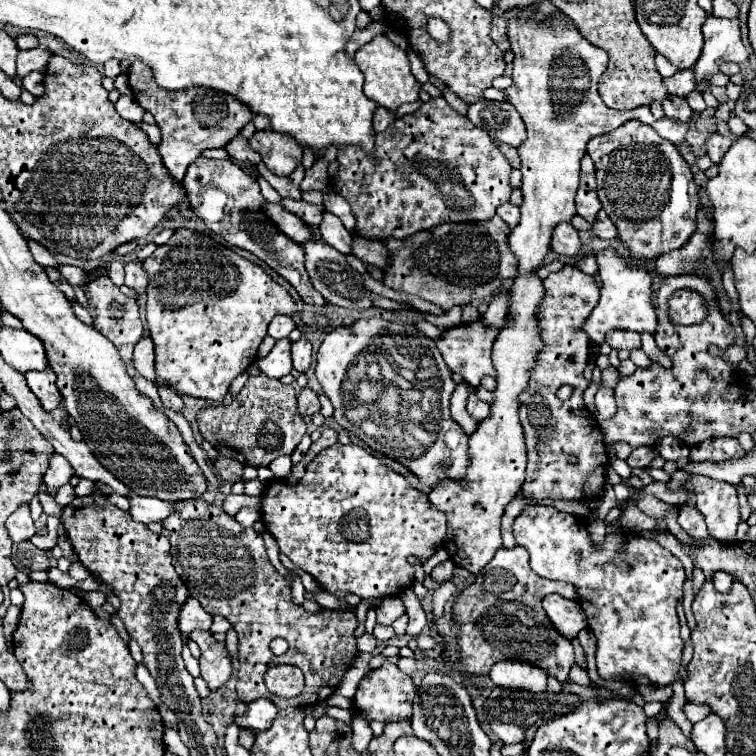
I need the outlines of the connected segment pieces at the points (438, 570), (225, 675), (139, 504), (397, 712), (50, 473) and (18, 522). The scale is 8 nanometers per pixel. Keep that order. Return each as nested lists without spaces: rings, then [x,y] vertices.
[[[448,559],[448,561],[440,563],[438,567],[434,567],[434,571],[430,573],[430,577],[434,581],[438,581],[438,583],[444,583],[444,581],[448,581],[452,577],[452,571],[454,571],[454,563]]]
[[[192,631],[190,637],[200,647],[198,663],[200,663],[202,679],[206,681],[210,691],[220,689],[232,675],[232,663],[226,645],[216,641],[210,631]]]
[[[136,493],[126,495],[130,501],[130,517],[138,523],[150,523],[150,521],[164,521],[172,511],[174,505],[168,501],[160,501],[154,497],[142,497]]]
[[[386,661],[380,669],[372,671],[366,679],[360,681],[356,697],[354,697],[354,707],[366,717],[366,721],[402,721],[412,717],[412,701],[416,697],[416,685],[412,683],[410,675],[402,673],[392,661]]]
[[[52,455],[52,461],[50,461],[50,469],[46,471],[44,475],[44,485],[46,485],[46,491],[54,497],[58,493],[58,489],[62,485],[66,485],[72,477],[72,467],[70,463],[62,457],[62,455]]]
[[[26,505],[18,507],[10,517],[8,517],[8,535],[14,543],[28,541],[36,535],[34,521],[30,517],[30,509]]]

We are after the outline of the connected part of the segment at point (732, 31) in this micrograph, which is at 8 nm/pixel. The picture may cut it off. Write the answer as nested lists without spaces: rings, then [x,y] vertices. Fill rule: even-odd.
[[[708,17],[702,25],[704,33],[704,51],[694,65],[696,83],[718,73],[718,67],[726,61],[744,63],[748,51],[740,39],[740,21],[738,19],[718,19]]]

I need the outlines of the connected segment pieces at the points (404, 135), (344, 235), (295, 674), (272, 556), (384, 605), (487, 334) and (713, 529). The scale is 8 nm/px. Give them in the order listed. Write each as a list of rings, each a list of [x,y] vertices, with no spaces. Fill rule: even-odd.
[[[438,97],[438,99],[430,99],[428,103],[422,103],[414,113],[410,115],[404,115],[400,119],[396,119],[386,131],[382,133],[376,133],[376,143],[374,143],[374,151],[372,155],[364,153],[360,147],[356,145],[340,145],[338,147],[338,173],[336,177],[330,179],[330,189],[334,189],[338,195],[342,195],[350,205],[352,205],[352,213],[356,217],[356,233],[360,237],[378,237],[378,239],[406,239],[408,235],[414,235],[416,231],[426,231],[426,229],[432,229],[432,227],[438,227],[440,223],[462,223],[462,221],[484,221],[484,219],[490,219],[496,215],[496,209],[506,203],[510,199],[510,193],[512,193],[512,187],[510,187],[510,173],[512,173],[512,167],[508,163],[508,159],[500,153],[500,149],[496,147],[496,143],[488,137],[486,131],[478,129],[468,117],[462,117],[458,115],[448,103],[444,97]]]
[[[324,213],[324,219],[320,223],[320,233],[326,243],[330,243],[334,249],[338,249],[344,255],[352,255],[352,233],[344,229],[342,221],[332,215]]]
[[[278,665],[276,669],[270,669],[266,677],[270,679],[270,693],[278,697],[290,699],[300,695],[300,691],[304,689],[304,675],[294,665]]]
[[[265,531],[262,534],[262,538],[264,540],[264,544],[267,550],[267,555],[269,561],[274,566],[274,568],[285,577],[285,579],[289,582],[290,586],[292,586],[292,579],[288,574],[286,568],[281,564],[279,559],[280,550],[277,544],[276,539],[274,539],[273,535]]]
[[[387,597],[383,602],[375,608],[376,611],[376,623],[384,624],[382,622],[386,621],[386,625],[392,625],[392,623],[404,615],[406,607],[400,597]],[[384,617],[384,621],[383,621]]]
[[[482,319],[478,321],[472,321],[472,323],[462,323],[458,327],[452,327],[452,329],[446,329],[442,339],[436,341],[446,365],[454,371],[454,373],[462,373],[464,381],[470,385],[470,387],[478,387],[480,385],[480,379],[484,375],[490,375],[490,377],[496,377],[496,371],[492,367],[492,343],[496,341],[496,335],[500,331],[500,327],[504,325],[486,325]]]
[[[678,469],[672,474],[672,479],[666,484],[666,487],[668,489],[677,489],[686,480],[694,483],[694,493],[696,493],[696,499],[698,499],[698,509],[700,509],[700,513],[706,519],[710,535],[716,541],[722,541],[722,543],[734,541],[736,539],[736,527],[738,527],[738,521],[740,521],[740,505],[738,505],[736,487],[728,485],[724,481],[712,481],[710,477],[690,474]]]

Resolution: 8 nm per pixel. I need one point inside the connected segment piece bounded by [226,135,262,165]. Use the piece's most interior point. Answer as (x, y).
(239, 150)

